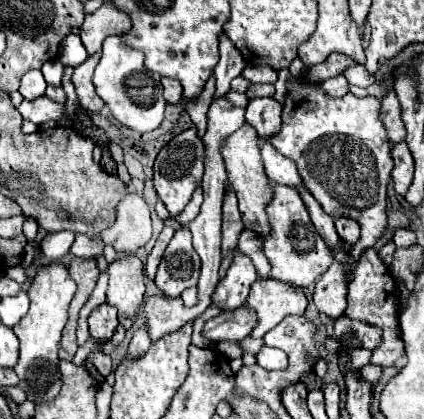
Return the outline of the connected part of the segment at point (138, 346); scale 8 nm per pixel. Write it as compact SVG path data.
M139 327L131 339L131 345L129 345L129 353L127 357L129 359L139 359L139 355L149 347L149 337L147 337L147 329L145 327Z

